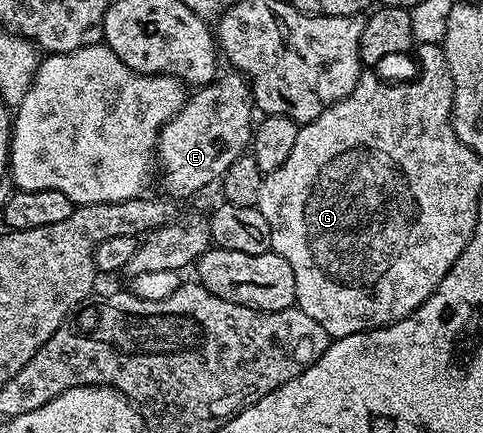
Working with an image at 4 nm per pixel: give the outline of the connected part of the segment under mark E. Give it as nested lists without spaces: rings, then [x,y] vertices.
[[[228,73],[190,93],[183,109],[161,128],[155,162],[165,173],[164,193],[170,199],[189,198],[204,186],[214,185],[250,149],[255,106],[249,84],[244,74]]]

